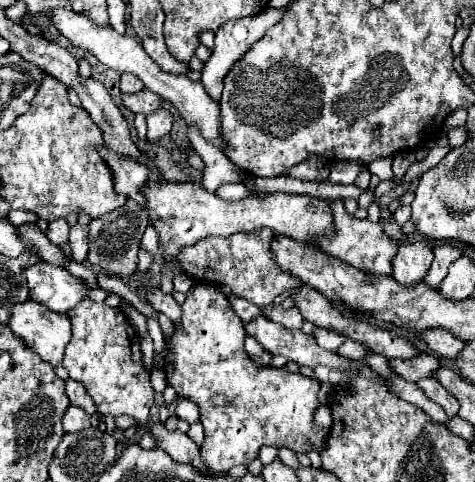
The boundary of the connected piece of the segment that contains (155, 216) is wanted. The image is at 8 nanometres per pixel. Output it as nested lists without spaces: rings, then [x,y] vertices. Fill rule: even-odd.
[[[148,180],[144,184],[144,198],[148,204],[148,214],[152,226],[160,234],[160,246],[164,250],[164,260],[174,270],[174,274],[184,274],[176,262],[176,254],[188,246],[196,244],[206,236],[230,236],[234,232],[252,232],[260,228],[272,228],[276,234],[290,236],[294,240],[316,242],[316,236],[332,234],[332,214],[326,200],[310,196],[294,196],[274,192],[266,198],[244,198],[238,202],[226,202],[216,194],[210,194],[202,184],[172,184],[168,180]]]

